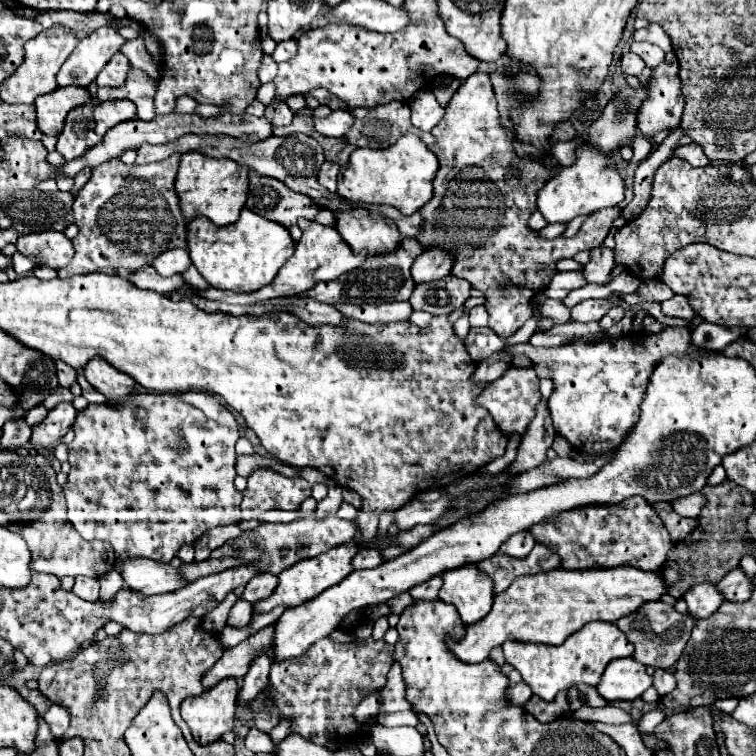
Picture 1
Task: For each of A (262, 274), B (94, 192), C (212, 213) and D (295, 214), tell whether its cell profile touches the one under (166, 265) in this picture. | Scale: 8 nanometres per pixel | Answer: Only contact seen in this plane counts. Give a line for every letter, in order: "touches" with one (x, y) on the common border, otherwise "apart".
A: touches (189, 256)
B: touches (167, 251)
C: apart
D: apart

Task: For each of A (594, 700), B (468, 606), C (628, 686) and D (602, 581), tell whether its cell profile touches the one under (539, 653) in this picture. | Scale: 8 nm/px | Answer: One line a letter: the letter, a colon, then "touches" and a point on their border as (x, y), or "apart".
A: touches (585, 683)
B: apart
C: touches (608, 663)
D: touches (563, 640)

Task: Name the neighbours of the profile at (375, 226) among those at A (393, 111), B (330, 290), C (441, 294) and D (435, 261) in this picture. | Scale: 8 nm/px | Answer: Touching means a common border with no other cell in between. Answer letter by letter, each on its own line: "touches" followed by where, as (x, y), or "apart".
A: apart
B: touches (386, 253)
C: apart
D: apart

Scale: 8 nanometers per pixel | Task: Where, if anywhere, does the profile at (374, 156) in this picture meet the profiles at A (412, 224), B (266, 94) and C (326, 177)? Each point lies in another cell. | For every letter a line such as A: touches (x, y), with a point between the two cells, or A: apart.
A: touches (390, 206)
B: apart
C: touches (337, 180)

